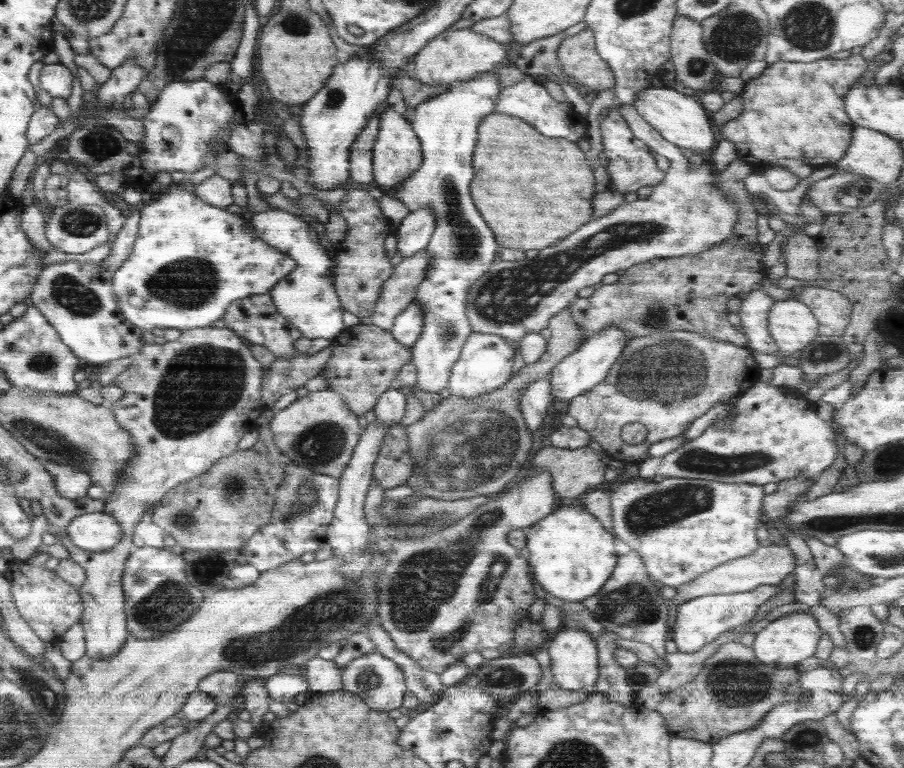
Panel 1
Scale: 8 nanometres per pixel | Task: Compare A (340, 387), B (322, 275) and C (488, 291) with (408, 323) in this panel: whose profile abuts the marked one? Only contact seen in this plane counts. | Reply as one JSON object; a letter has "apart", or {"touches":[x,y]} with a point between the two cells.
{"A":{"touches":[398,341]},"B":"apart","C":"apart"}

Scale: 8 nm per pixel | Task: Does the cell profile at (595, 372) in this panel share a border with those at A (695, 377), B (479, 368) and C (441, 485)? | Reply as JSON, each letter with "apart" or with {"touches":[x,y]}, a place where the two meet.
{"A":{"touches":[604,377]},"B":"apart","C":{"touches":[562,358]}}

